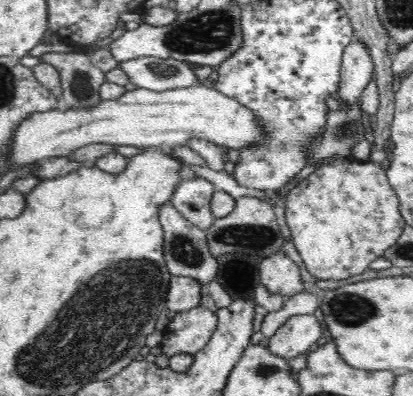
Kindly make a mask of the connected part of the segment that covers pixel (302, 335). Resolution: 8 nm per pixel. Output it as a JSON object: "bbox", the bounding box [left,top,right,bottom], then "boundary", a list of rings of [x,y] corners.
{"bbox":[266,314,322,360],"boundary":[[[312,314],[294,315],[272,337],[268,337],[270,343],[266,350],[277,358],[290,360],[315,347],[322,337],[320,324]]]}

